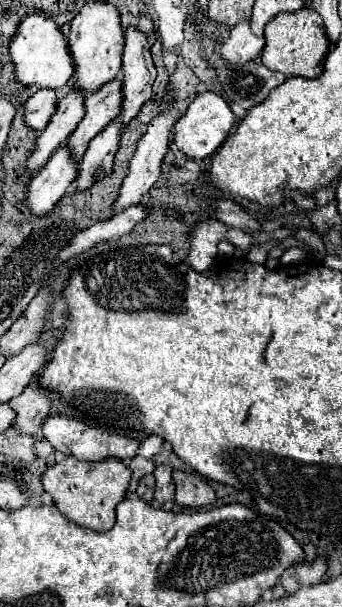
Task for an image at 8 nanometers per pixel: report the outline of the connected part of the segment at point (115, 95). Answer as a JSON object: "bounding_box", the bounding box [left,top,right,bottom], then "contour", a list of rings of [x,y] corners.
{"bounding_box":[67,77,121,163],"contour":[[[121,77],[93,95],[85,95],[85,117],[67,139],[67,149],[77,163],[85,155],[89,141],[117,117],[117,107],[121,107]]]}

